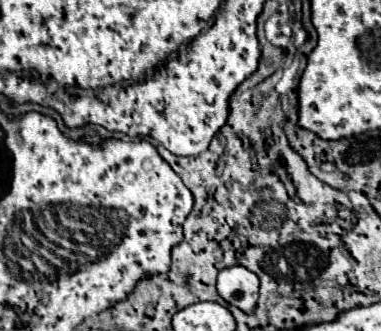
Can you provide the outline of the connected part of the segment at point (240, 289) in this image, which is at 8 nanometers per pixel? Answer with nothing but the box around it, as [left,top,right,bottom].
[217,265,259,313]

